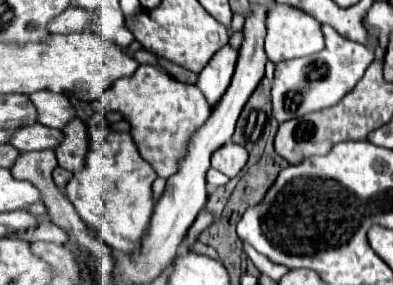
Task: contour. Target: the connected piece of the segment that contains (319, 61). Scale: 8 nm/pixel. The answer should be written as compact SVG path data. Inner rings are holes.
M322 25L322 33L326 41L322 51L294 59L288 65L276 65L272 87L272 109L278 123L336 105L346 93L354 89L354 85L362 79L364 71L374 61L374 45L350 41L338 35L336 29L330 25Z

